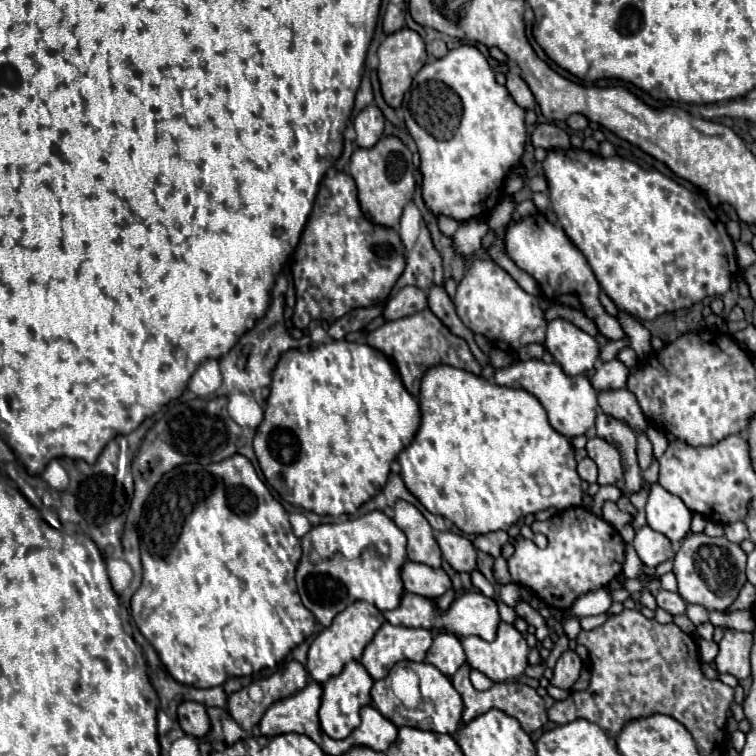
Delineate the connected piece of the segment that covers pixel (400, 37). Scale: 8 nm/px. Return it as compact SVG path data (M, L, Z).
M402 28L394 34L388 34L384 38L384 42L380 44L378 48L378 58L380 58L380 66L378 66L378 78L380 78L380 84L382 84L382 94L384 94L384 100L392 106L392 108L398 108L402 104L402 98L406 94L406 90L410 88L412 84L412 78L416 76L416 72L426 64L428 60L428 54L426 54L426 48L424 48L424 40L422 36L416 32L416 30L410 30L410 28Z

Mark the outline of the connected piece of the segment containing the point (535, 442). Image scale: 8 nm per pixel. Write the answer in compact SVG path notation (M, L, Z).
M438 364L424 374L418 400L422 422L410 446L398 454L398 462L406 488L428 512L452 520L466 534L488 534L508 530L528 514L582 504L582 480L576 472L574 448L566 436L550 426L544 406L530 392L498 386L462 368Z

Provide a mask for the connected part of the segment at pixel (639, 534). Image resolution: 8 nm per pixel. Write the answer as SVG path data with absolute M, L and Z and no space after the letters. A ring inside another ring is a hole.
M642 526L640 530L636 530L632 546L638 552L640 560L652 568L670 560L674 554L672 542L664 534L652 530L650 526Z

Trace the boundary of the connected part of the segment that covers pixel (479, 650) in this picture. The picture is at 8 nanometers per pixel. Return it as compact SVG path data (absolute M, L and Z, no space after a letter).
M500 622L498 624L498 632L496 632L496 638L492 642L486 642L482 640L480 636L466 636L462 640L462 646L464 646L464 652L466 652L466 660L472 668L484 672L488 678L492 678L494 682L508 682L508 680L516 680L524 668L528 666L528 642L526 638L522 636L522 632L516 630L514 624L506 624L506 622Z

